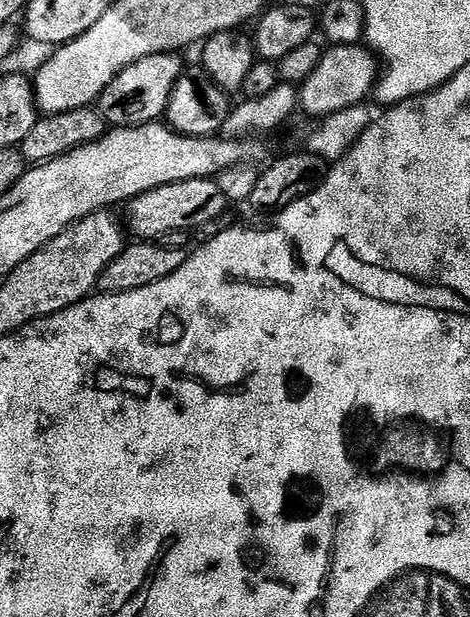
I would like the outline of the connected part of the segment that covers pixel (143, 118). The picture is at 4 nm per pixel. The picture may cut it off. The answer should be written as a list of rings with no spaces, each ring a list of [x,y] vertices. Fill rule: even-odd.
[[[177,54],[153,55],[132,65],[128,65],[104,89],[104,93],[98,99],[96,110],[111,128],[119,127],[143,127],[145,123],[153,123],[150,115],[156,116],[161,120],[166,114],[166,107],[172,97],[172,89],[176,81],[181,79],[184,74],[184,68]]]

